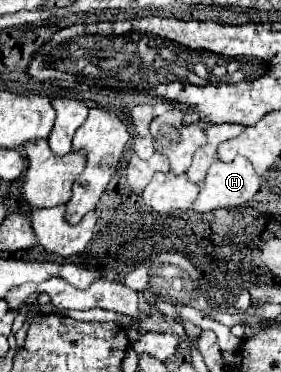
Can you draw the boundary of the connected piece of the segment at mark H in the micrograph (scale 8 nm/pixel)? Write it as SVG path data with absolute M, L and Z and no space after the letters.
M236 158L232 162L216 160L206 174L206 184L202 182L194 210L210 212L216 208L234 208L246 204L252 200L258 188L260 176L246 158Z

